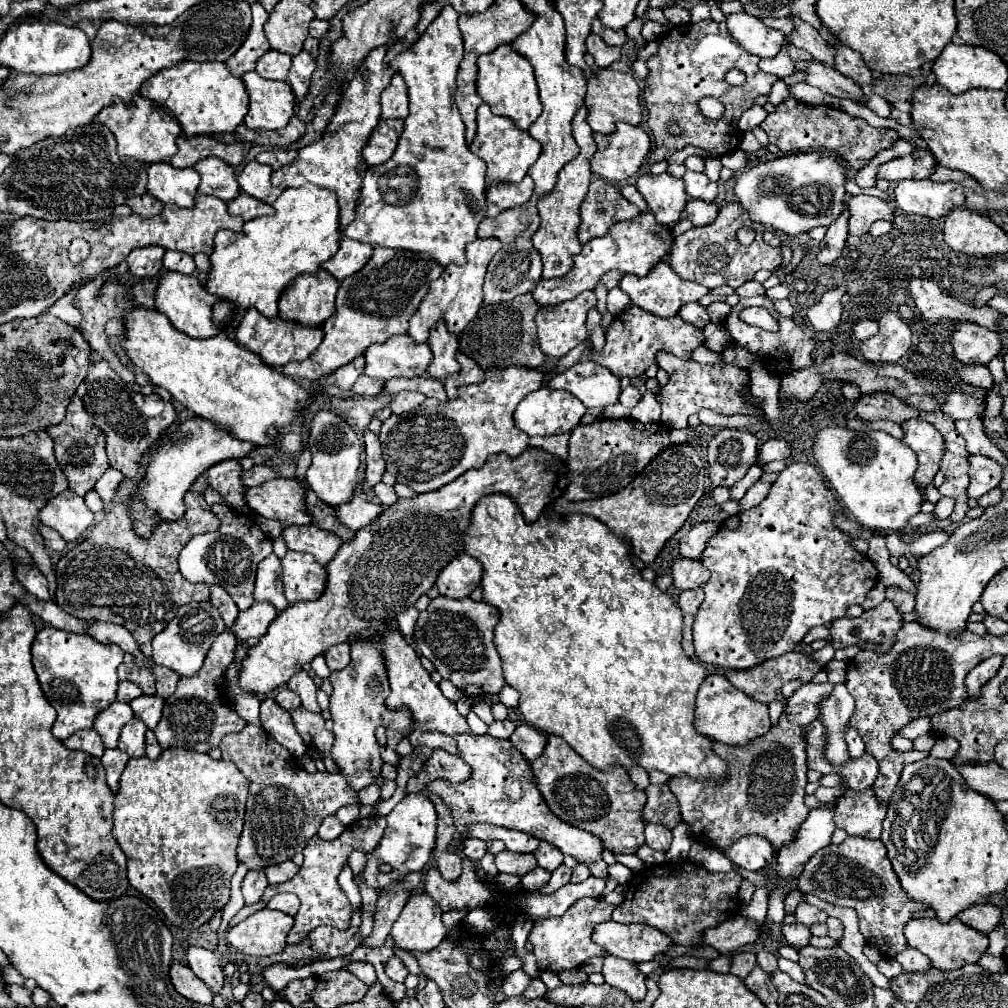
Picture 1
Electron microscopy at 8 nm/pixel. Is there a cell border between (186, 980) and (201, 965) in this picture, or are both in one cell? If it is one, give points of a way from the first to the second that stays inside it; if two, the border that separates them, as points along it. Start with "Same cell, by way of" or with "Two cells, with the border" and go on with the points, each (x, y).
Two cells, with the border (184, 962), (202, 981), (204, 981), (206, 985), (208, 985), (208, 987), (212, 990), (212, 993), (214, 995)

